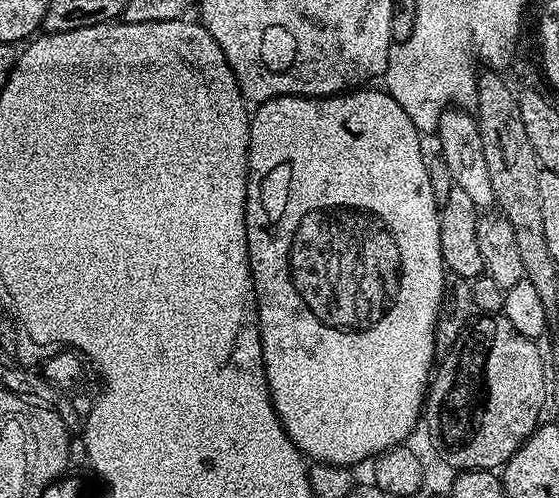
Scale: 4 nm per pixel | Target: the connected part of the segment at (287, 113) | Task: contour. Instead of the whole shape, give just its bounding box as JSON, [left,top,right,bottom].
[245,87,447,467]

